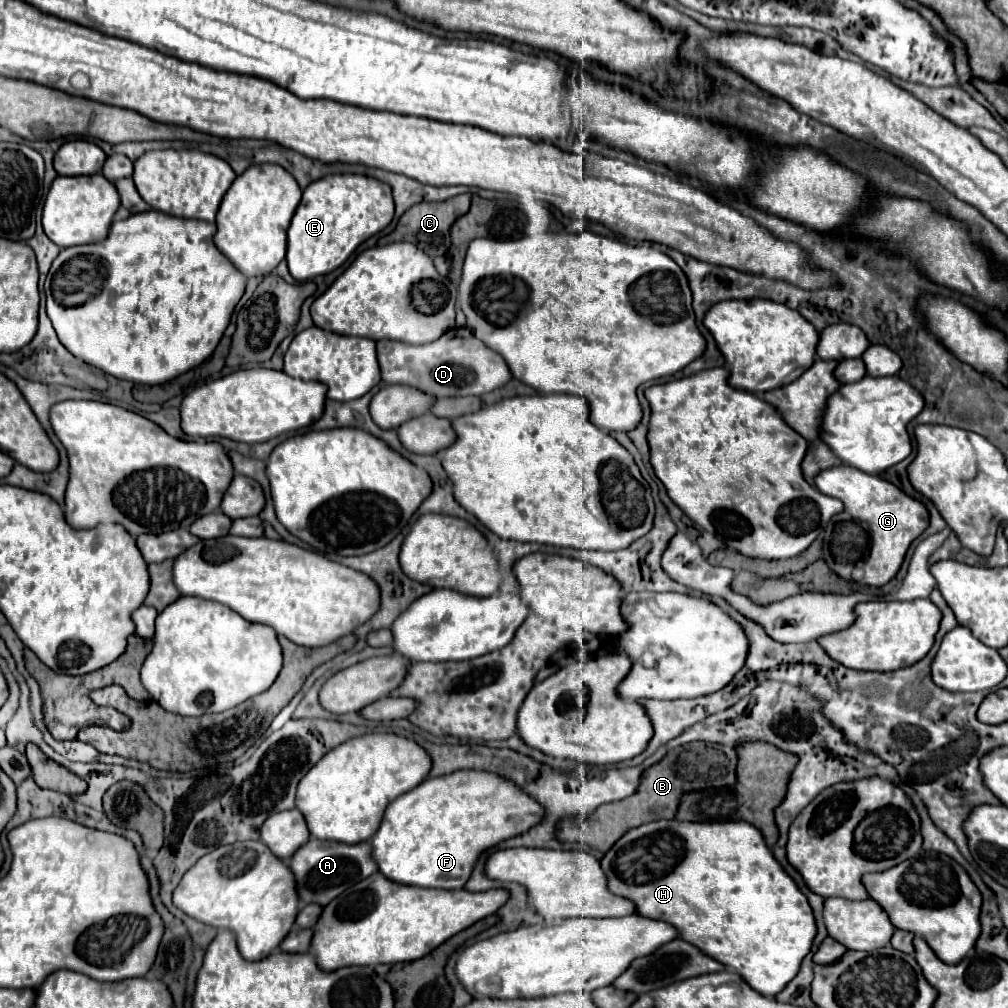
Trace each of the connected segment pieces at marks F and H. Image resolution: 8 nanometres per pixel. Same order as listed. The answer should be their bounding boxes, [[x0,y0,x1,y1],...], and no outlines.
[[372,769,546,889],[600,819,818,997]]

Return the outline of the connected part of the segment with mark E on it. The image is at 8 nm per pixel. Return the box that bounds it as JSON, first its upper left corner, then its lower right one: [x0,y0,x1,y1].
[288,175,394,281]

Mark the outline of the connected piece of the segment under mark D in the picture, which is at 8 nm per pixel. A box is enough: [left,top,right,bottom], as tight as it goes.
[378,327,512,397]

